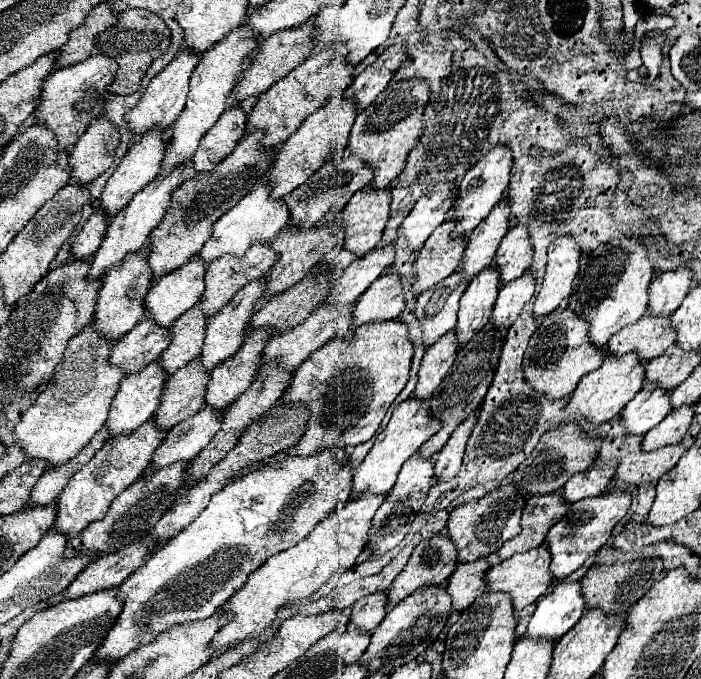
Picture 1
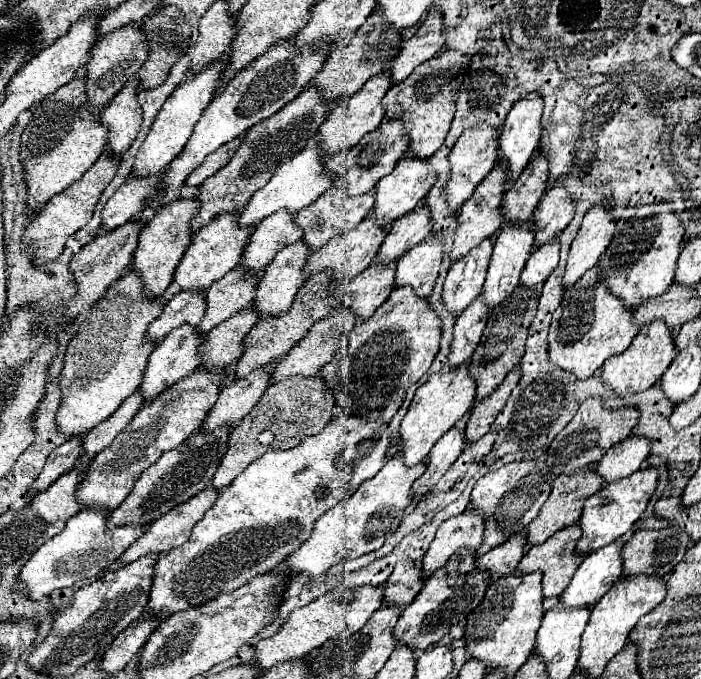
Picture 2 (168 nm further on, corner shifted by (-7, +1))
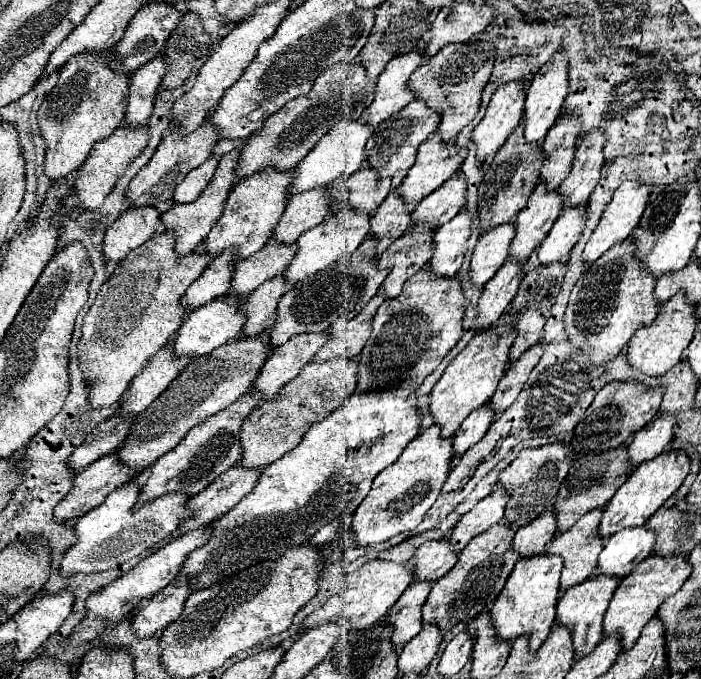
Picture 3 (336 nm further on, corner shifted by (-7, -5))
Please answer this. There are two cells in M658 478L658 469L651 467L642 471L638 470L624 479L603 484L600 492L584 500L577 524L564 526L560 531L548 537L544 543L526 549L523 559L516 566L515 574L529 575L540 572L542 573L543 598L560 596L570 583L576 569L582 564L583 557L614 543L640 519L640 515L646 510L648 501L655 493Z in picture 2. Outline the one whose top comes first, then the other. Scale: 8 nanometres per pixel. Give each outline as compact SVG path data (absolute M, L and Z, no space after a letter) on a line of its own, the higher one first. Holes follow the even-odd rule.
M655 467L638 470L629 477L603 484L600 492L585 499L577 522L581 537L576 541L575 555L587 557L622 537L646 510L648 501L655 493L658 478L659 472Z
M575 525L564 526L564 528L548 537L542 544L534 545L526 549L523 559L516 566L515 574L529 575L530 573L542 573L543 598L560 596L565 587L570 583L576 569L582 564L583 556L575 555L575 545L581 537L581 529Z

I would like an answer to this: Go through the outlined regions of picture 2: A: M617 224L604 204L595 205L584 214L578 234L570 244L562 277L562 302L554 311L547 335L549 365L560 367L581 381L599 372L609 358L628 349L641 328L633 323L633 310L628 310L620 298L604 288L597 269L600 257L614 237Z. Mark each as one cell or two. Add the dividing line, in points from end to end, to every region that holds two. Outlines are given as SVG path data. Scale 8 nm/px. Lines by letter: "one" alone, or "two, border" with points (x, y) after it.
A: two, border (596, 266), (592, 266), (563, 290)

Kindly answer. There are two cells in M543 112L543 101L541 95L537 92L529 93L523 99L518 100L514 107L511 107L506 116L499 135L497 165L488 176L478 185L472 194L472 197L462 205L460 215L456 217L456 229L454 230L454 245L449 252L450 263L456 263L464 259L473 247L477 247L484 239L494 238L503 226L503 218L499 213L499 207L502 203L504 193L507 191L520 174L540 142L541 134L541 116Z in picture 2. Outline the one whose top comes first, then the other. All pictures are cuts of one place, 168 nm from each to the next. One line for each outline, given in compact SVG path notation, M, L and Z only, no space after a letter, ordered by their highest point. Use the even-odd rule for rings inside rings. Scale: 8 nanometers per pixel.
M537 92L529 93L523 99L518 100L514 107L511 107L511 111L509 111L503 126L501 126L497 164L505 166L505 186L507 188L513 185L516 179L520 178L521 172L528 166L530 158L532 158L534 151L537 150L540 142L542 112L543 101L541 100L541 95Z
M495 165L494 170L476 187L472 197L459 209L460 215L456 217L457 226L454 230L454 245L452 245L452 250L449 252L451 264L464 259L468 252L473 247L477 247L484 239L494 238L501 226L504 225L501 213L499 213L503 195L507 191L504 171L505 166Z

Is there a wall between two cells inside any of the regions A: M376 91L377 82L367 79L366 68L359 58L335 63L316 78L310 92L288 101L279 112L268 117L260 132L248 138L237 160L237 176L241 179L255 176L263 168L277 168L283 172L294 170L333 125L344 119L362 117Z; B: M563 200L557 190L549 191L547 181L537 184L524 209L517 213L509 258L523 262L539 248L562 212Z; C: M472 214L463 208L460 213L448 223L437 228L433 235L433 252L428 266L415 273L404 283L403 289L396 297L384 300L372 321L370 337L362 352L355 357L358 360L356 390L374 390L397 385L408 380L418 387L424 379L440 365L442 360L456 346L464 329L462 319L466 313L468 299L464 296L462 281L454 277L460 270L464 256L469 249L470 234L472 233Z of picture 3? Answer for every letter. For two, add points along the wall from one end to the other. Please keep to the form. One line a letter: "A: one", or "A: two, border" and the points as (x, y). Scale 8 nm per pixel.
A: one
B: one
C: two, border (426, 267), (441, 275), (453, 277)

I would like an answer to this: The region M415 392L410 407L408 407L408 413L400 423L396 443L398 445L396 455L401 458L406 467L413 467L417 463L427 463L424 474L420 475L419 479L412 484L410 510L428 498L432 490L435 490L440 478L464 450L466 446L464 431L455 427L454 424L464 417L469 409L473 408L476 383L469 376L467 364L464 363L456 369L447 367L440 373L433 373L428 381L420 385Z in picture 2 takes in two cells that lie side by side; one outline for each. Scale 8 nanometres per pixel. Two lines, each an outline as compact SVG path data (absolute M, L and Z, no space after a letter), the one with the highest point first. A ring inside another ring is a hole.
M467 364L459 365L456 369L448 367L433 373L426 383L416 389L414 397L408 407L408 413L402 423L398 433L398 453L406 467L413 467L417 463L425 462L425 456L432 449L432 446L440 437L443 437L456 421L464 417L468 410L473 408L473 400L476 394L476 383L468 374Z
M452 427L434 443L428 456L425 456L427 466L424 474L420 475L419 479L412 484L410 510L416 508L416 505L422 503L432 493L432 490L435 490L440 478L458 459L465 446L464 431L458 427Z

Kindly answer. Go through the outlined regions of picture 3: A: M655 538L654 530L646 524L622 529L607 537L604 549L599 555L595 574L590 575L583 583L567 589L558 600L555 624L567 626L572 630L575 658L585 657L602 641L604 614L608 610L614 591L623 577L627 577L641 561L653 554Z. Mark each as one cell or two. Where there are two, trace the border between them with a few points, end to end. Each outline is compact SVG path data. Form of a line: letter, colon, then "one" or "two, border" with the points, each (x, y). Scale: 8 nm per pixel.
A: two, border (595, 574), (604, 572), (607, 575), (621, 578)

